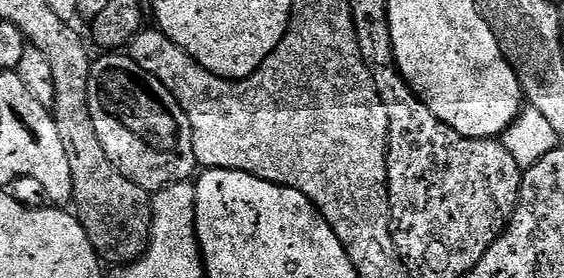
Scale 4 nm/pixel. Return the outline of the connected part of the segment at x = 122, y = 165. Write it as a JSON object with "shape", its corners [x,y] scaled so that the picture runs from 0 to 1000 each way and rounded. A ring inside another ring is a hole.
{"shape":[[[188,187],[183,209],[168,205],[160,227],[160,284],[156,288],[156,388],[163,417],[163,460],[170,460],[170,489],[177,489],[177,518],[184,529],[184,561],[206,590],[206,604],[234,662],[248,662],[248,676],[278,691],[305,662],[339,651],[346,637],[351,579],[340,532],[340,446],[333,446],[333,417],[326,388],[248,230],[230,212],[223,187]]]}

